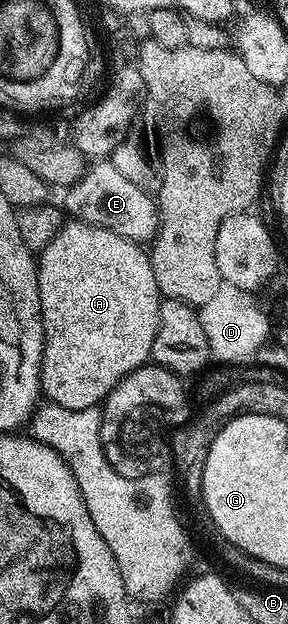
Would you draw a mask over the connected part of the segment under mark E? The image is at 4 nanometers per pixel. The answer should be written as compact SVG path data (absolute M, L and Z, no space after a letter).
M109 159L95 160L65 193L64 209L73 220L116 231L116 235L139 243L149 243L158 234L157 200L147 190L136 187L136 183L120 175Z

